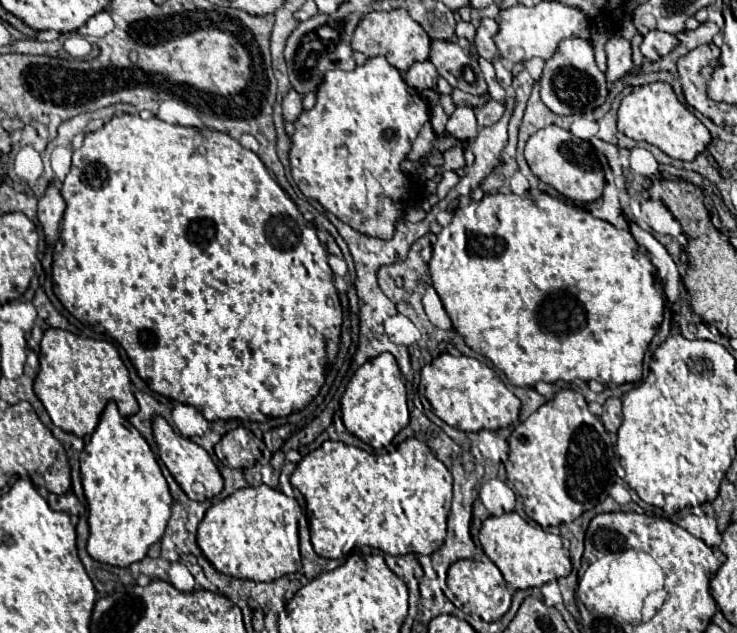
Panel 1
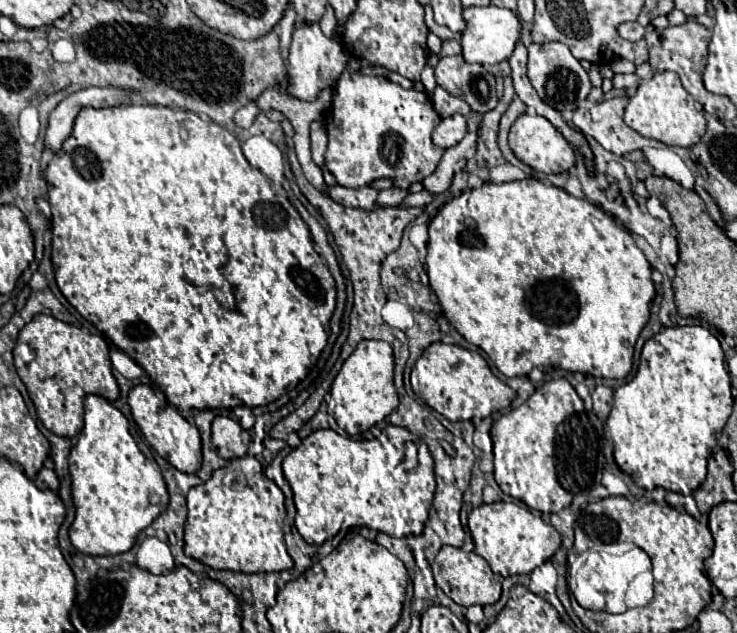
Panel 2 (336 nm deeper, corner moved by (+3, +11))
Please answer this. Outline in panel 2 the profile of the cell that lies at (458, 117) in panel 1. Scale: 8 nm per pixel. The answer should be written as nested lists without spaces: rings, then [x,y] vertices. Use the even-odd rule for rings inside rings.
[[[454,113],[440,121],[440,125],[432,133],[432,141],[436,145],[448,149],[448,147],[456,145],[458,141],[462,141],[464,135],[466,135],[466,119],[464,119],[464,115]]]

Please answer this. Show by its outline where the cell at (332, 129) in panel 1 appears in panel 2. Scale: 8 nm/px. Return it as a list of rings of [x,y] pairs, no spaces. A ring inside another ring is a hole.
[[[348,59],[334,85],[330,115],[326,117],[328,149],[324,167],[342,187],[364,187],[380,177],[392,177],[396,187],[408,187],[432,175],[444,149],[432,141],[432,131],[440,123],[430,97],[416,89],[402,89],[386,77],[360,73],[360,61]]]

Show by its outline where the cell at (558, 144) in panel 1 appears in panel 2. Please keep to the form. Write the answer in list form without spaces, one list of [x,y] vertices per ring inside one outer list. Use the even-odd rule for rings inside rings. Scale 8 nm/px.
[[[528,113],[520,115],[510,129],[508,143],[510,143],[510,149],[516,153],[516,157],[522,163],[530,165],[534,171],[568,173],[572,167],[576,167],[576,153],[572,145],[568,145],[568,141],[564,141],[564,137],[556,133],[556,127],[550,121],[544,121],[544,117],[540,115],[528,115]]]

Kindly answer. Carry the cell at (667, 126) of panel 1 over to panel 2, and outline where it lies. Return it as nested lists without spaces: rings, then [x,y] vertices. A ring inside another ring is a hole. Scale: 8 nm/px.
[[[672,71],[654,73],[650,81],[640,83],[640,87],[636,89],[636,93],[630,97],[626,105],[624,123],[630,129],[638,131],[642,137],[656,139],[656,141],[662,141],[664,145],[674,145],[674,147],[692,147],[706,133],[704,115],[696,111],[694,99],[682,87],[680,77]]]

